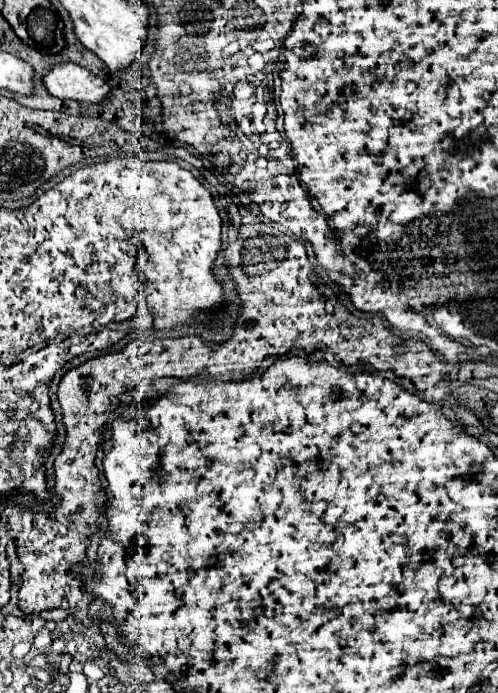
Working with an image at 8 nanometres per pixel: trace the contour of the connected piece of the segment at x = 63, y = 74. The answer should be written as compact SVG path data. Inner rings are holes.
M55 65L45 75L45 87L53 97L91 105L101 105L111 95L111 87L101 77L79 65Z

